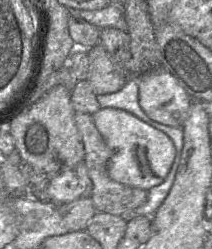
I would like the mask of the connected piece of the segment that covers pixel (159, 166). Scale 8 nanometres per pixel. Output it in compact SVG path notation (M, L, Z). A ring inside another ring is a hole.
M100 108L92 118L111 150L108 174L112 180L148 191L166 179L175 159L175 146L164 132L117 108Z

